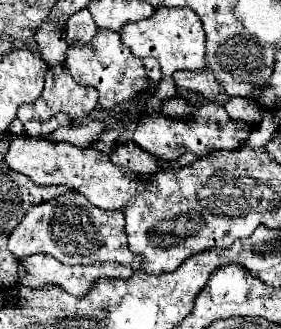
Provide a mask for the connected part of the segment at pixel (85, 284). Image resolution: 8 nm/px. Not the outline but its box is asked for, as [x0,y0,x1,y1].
[19,255,133,297]

